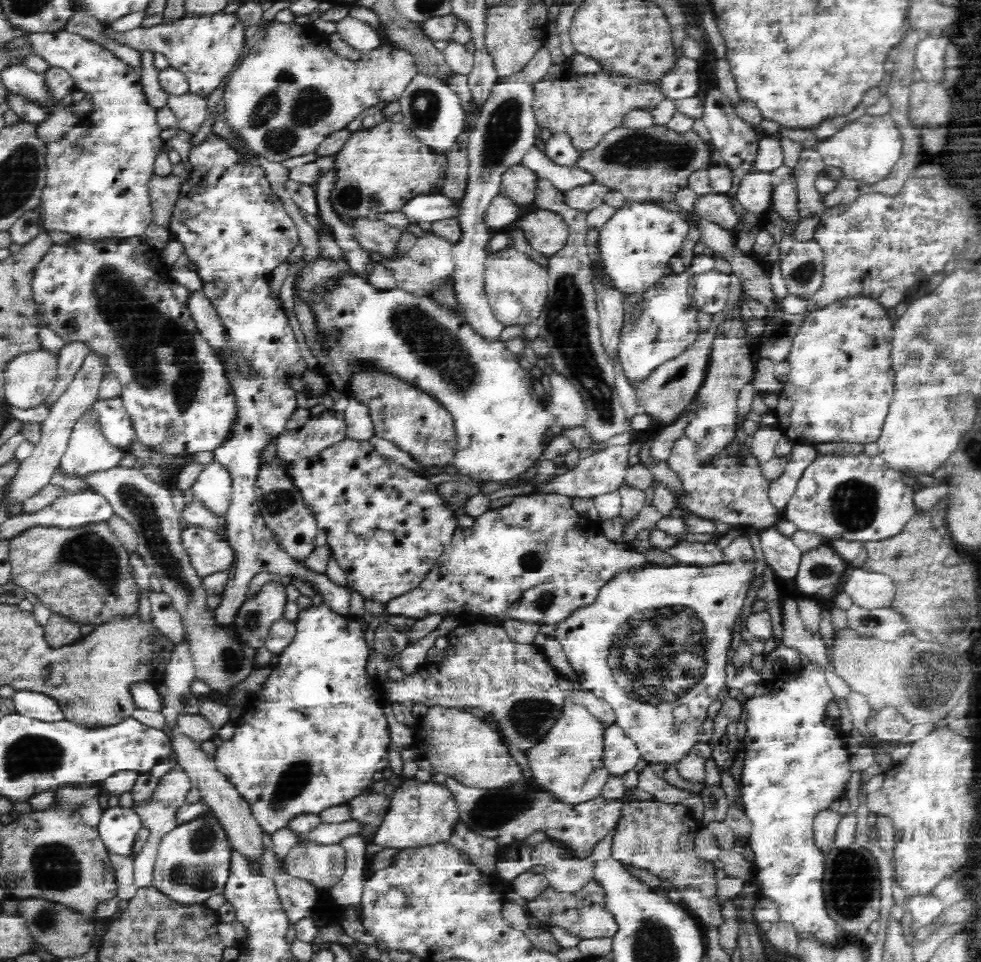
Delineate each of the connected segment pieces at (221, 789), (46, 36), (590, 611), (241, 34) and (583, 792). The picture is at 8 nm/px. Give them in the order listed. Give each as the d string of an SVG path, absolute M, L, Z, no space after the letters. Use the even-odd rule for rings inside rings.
M172 725L169 728L169 736L177 764L188 775L191 786L199 789L200 800L213 808L213 816L220 822L232 848L236 848L241 854L248 856L253 862L257 862L257 866L260 866L260 854L264 852L262 840L264 832L254 819L250 803L242 798L238 789L228 781L228 777L218 771L214 758L202 751L200 744L184 734L178 725Z
M68 31L29 34L32 47L49 66L62 67L74 77L77 90L87 93L93 110L82 117L79 124L68 130L60 140L44 143L46 184L40 206L44 212L44 230L63 232L68 236L88 241L115 238L123 241L140 237L153 222L152 205L148 198L148 184L154 176L154 162L165 148L160 137L162 128L157 123L157 109L145 99L141 85L141 73L118 60L99 44Z
M732 562L732 564L718 564L718 566L690 566L673 564L670 566L655 564L647 570L640 572L623 572L616 574L608 584L600 590L596 602L592 606L576 610L568 618L555 625L553 635L562 645L566 653L568 664L572 667L575 678L582 691L587 691L605 700L614 709L617 725L624 731L630 740L635 742L641 759L647 764L674 764L684 758L696 744L698 744L699 728L706 718L708 706L718 700L718 694L726 683L725 666L728 660L728 651L733 640L734 624L741 614L746 592L752 582L752 572L755 564L745 562ZM638 654L638 670L632 670L632 658Z
M218 12L208 16L184 16L180 22L164 24L161 22L150 28L138 27L126 32L116 32L106 25L106 35L132 45L142 52L154 51L158 58L170 61L172 68L186 75L190 93L206 97L214 92L224 82L227 74L232 72L232 66L242 52L245 43L245 26L236 14Z
M563 691L560 714L540 740L525 750L528 768L538 782L536 787L550 793L558 802L578 805L601 796L610 773L603 763L605 726L584 707Z

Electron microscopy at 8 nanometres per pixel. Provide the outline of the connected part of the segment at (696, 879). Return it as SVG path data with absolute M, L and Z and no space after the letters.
M656 800L630 801L623 803L620 816L614 830L611 858L622 865L647 870L652 876L672 884L674 891L682 898L681 906L702 927L719 929L724 926L713 862L701 861L693 850L694 838L700 827L692 811L683 804L666 804Z

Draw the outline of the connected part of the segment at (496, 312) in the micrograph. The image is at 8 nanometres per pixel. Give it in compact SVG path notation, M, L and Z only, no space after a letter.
M514 247L489 252L484 263L485 296L492 314L504 326L526 325L534 322L547 299L547 269Z

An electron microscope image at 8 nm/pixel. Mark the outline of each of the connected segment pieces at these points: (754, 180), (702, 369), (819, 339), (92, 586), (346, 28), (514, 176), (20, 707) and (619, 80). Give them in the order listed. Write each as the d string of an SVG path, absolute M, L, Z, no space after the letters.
M753 171L741 177L736 198L742 208L764 218L771 208L772 173Z
M732 276L728 303L724 310L712 315L711 326L706 331L700 331L696 341L686 348L682 354L658 366L651 373L651 376L648 376L648 381L643 383L636 391L638 393L638 396L636 396L638 405L642 407L640 412L650 414L653 418L656 418L660 428L672 424L690 406L691 400L699 392L708 368L715 326L721 320L724 320L725 312L737 301L742 292L743 287L739 278Z
M856 296L854 298L846 298L824 307L822 310L815 310L807 313L802 326L793 341L787 362L790 363L791 372L788 383L779 392L779 404L775 411L777 426L790 440L796 445L818 445L822 442L857 442L858 444L866 444L877 442L881 435L883 425L888 414L893 395L895 377L891 368L890 354L893 340L893 323L890 321L885 308L871 298Z
M107 522L86 524L68 530L34 526L10 539L10 564L10 578L16 586L34 594L52 613L61 614L73 622L98 626L114 618L132 618L138 613L140 592L131 571L131 553L109 529Z
M346 15L336 25L336 34L348 46L355 48L358 52L367 53L380 47L380 36L376 30L372 30L368 24Z
M520 163L502 174L499 194L512 199L518 206L534 202L538 175Z
M29 690L15 691L11 696L15 712L42 722L62 722L63 712L55 700L45 694Z
M567 59L558 66L552 65L539 81L532 84L532 90L538 132L548 130L551 136L565 134L578 153L593 150L610 130L622 127L624 117L631 110L651 111L666 98L658 83L638 82L602 70L596 74L578 75L569 68Z

